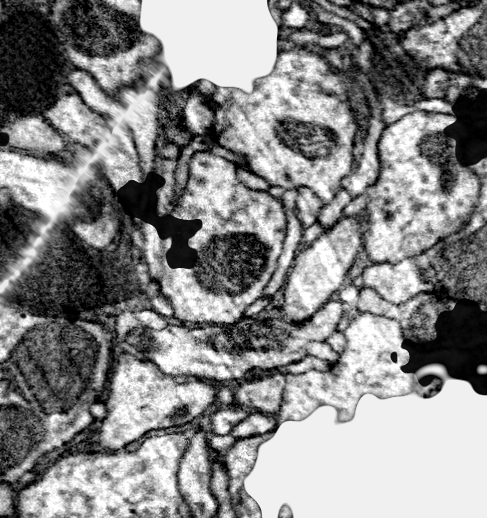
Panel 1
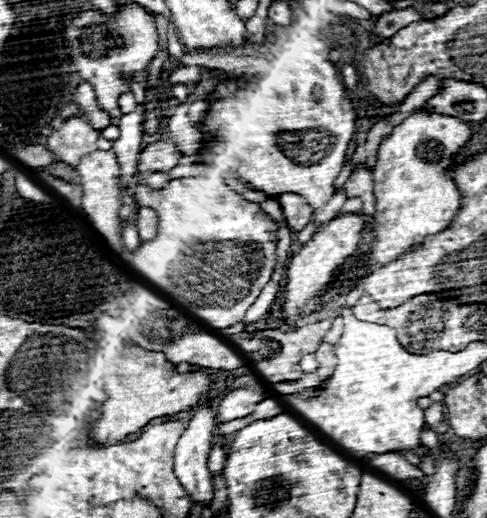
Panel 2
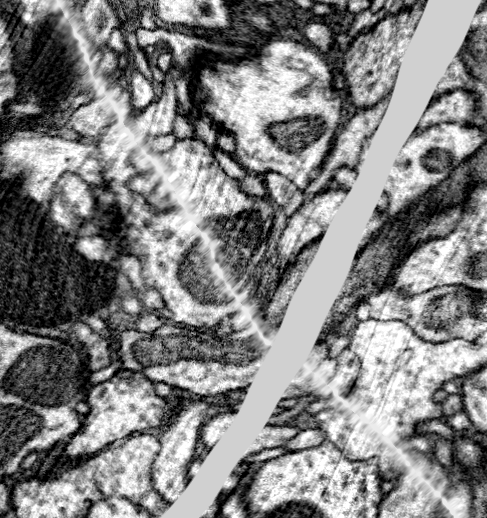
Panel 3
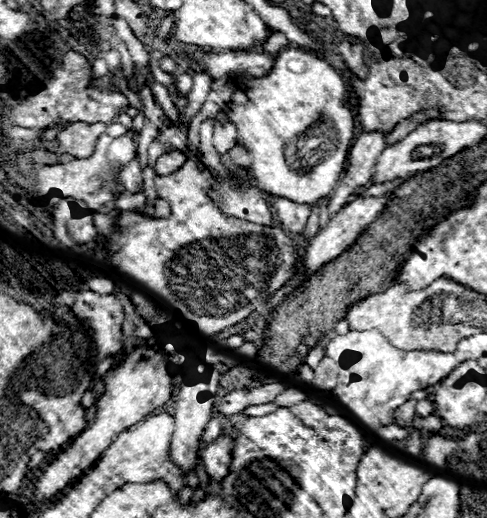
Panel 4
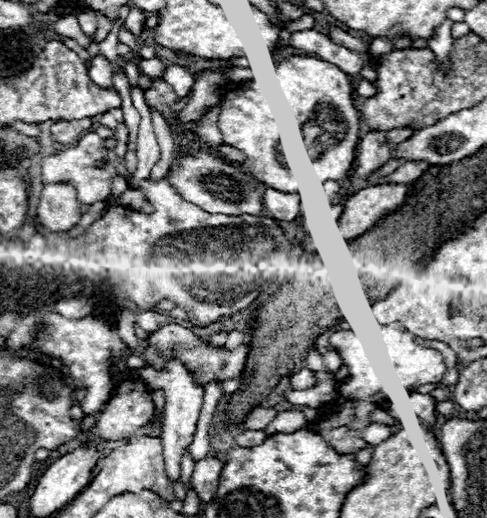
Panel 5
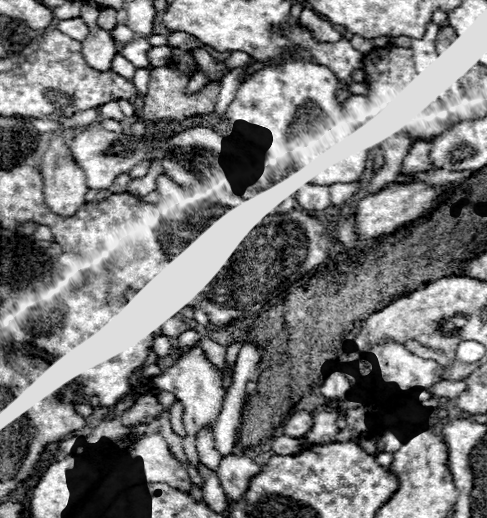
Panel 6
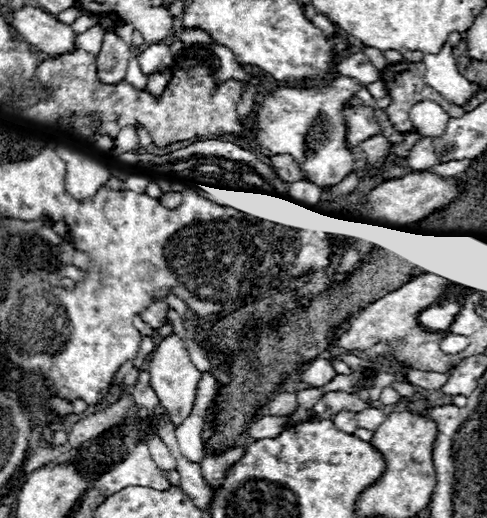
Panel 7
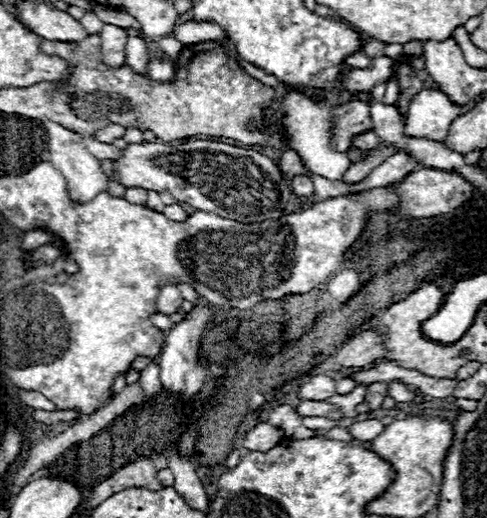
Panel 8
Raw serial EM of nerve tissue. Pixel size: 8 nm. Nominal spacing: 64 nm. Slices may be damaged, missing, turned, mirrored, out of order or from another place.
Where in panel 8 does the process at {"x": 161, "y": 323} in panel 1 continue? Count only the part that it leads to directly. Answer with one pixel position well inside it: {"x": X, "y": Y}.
{"x": 169, "y": 303}

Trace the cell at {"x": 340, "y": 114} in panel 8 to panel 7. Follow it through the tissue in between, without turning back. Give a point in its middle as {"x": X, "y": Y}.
{"x": 361, "y": 124}

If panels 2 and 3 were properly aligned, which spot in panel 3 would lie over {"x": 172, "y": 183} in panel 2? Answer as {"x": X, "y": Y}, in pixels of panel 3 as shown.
{"x": 174, "y": 147}

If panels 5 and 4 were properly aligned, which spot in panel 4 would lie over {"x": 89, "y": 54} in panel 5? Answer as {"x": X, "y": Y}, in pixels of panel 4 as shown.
{"x": 101, "y": 59}

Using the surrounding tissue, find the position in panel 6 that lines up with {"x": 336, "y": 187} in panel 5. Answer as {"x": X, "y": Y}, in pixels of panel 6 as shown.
{"x": 345, "y": 192}

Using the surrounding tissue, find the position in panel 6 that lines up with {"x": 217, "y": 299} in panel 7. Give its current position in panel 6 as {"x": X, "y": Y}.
{"x": 237, "y": 302}

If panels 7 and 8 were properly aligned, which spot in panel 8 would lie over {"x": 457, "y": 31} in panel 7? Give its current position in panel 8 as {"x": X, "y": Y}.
{"x": 462, "y": 20}

